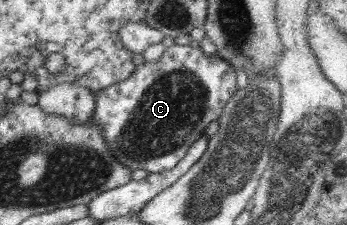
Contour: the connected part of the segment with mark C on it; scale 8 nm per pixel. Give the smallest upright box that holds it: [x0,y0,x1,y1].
[92,45,239,173]

